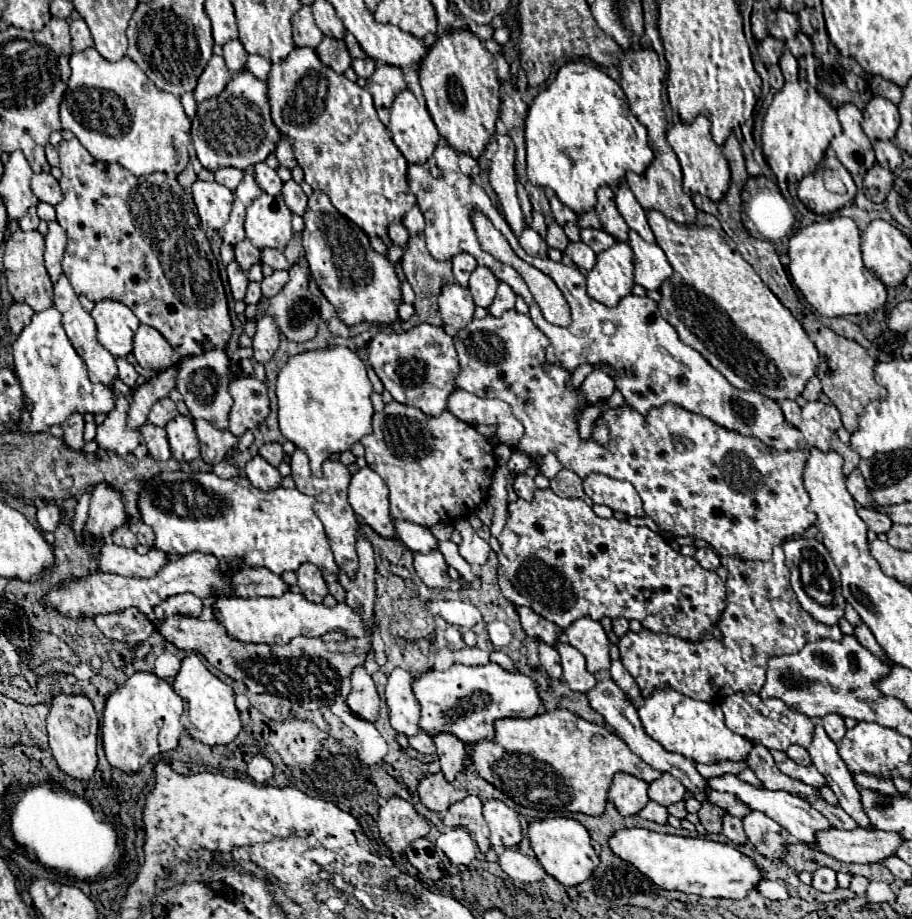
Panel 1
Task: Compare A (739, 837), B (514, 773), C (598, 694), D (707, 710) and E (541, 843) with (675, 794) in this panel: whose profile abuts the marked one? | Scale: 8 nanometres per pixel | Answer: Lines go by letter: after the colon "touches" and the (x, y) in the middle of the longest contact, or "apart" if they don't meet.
A: apart
B: touches (656, 779)
C: touches (679, 781)
D: apart
E: apart

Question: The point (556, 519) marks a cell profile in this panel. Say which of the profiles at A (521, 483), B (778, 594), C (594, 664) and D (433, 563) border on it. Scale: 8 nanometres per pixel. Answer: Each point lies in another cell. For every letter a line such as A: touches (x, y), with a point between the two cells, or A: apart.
A: touches (529, 499)
B: touches (704, 631)
C: touches (579, 618)
D: apart

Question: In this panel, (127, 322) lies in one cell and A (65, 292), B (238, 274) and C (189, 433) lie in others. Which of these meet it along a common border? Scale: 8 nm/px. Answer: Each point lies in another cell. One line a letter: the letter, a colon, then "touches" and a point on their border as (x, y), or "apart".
A: touches (96, 335)
B: apart
C: apart

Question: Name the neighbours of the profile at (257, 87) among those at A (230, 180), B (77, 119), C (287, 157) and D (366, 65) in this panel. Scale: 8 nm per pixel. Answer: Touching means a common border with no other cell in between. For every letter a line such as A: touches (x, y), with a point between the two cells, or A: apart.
A: touches (229, 166)
B: touches (189, 132)
C: touches (277, 143)
D: apart

